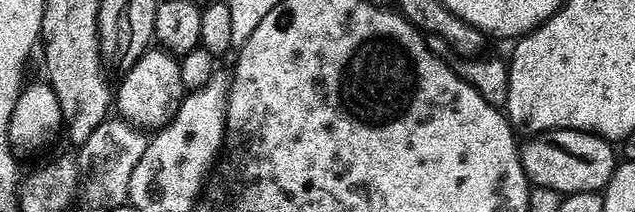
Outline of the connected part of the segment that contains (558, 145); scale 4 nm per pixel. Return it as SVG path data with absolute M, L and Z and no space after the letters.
M550 129L525 138L520 145L522 166L531 186L548 187L563 195L605 190L616 168L615 146L606 138L575 129Z

